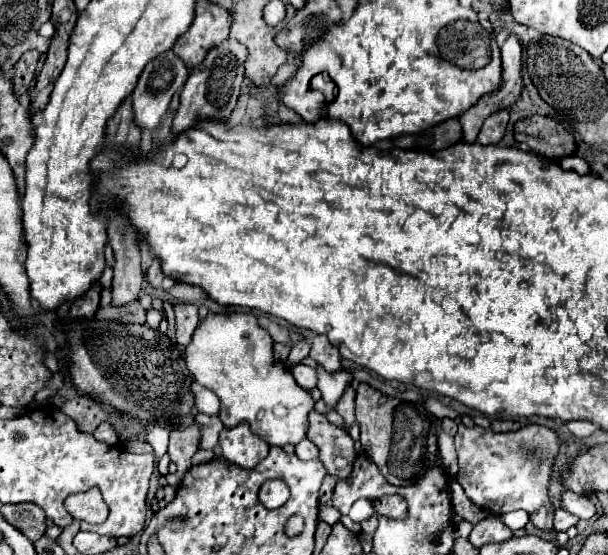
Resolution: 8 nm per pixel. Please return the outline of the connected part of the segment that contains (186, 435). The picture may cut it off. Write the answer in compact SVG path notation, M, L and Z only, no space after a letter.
M192 424L187 428L174 430L171 432L167 453L170 454L170 460L178 464L176 476L166 476L172 486L178 486L180 480L172 478L182 478L182 474L192 466L192 456L196 454L200 444L200 427L198 424Z

